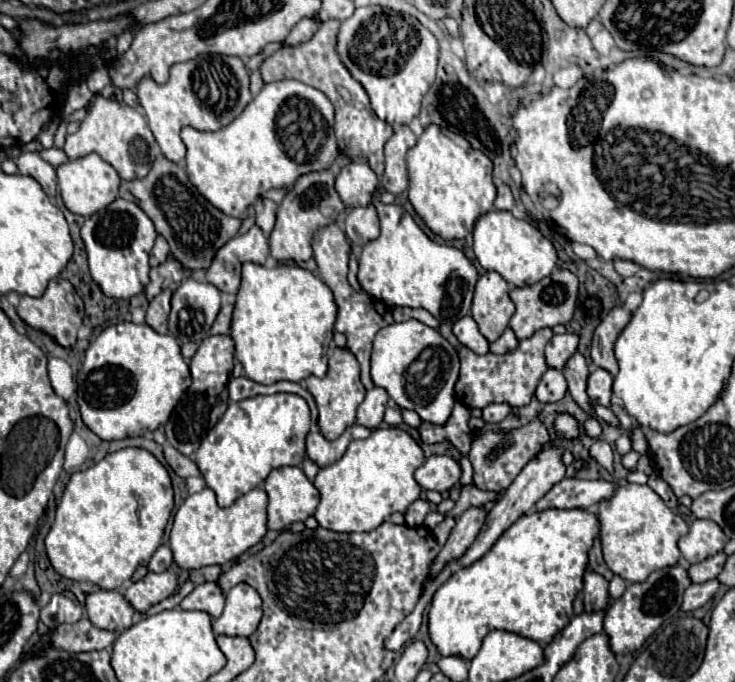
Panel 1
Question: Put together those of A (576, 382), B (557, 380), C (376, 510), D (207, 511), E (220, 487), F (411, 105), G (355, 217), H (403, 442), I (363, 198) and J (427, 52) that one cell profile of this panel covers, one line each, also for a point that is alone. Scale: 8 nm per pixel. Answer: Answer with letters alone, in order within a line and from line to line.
A
B
C H
D
E
F J
G
I

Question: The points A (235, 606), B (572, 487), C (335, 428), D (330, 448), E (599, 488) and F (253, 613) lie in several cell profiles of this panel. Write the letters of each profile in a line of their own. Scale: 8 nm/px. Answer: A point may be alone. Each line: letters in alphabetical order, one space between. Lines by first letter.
A F
B E
C
D

